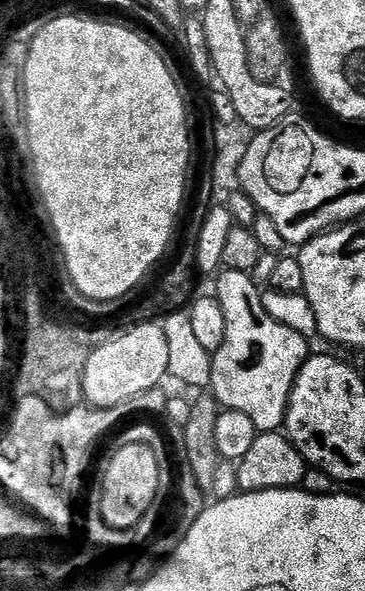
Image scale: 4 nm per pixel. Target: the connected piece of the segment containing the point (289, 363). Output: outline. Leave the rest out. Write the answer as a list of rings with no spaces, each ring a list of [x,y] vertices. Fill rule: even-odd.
[[[222,268],[215,280],[215,296],[227,318],[227,335],[223,347],[212,354],[212,396],[222,409],[243,411],[243,415],[255,423],[258,433],[278,432],[285,423],[295,379],[306,357],[310,356],[310,342],[299,335],[299,331],[291,331],[291,327],[283,327],[283,323],[275,323],[275,319],[267,315],[262,290],[250,274]]]

